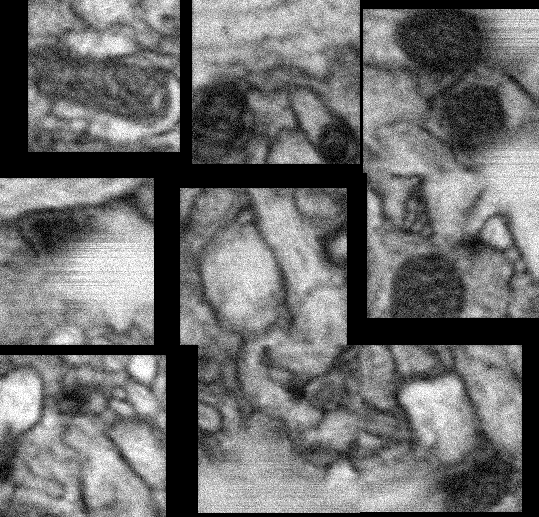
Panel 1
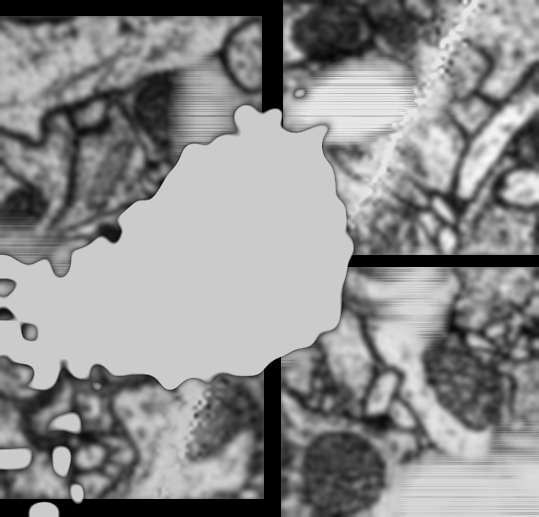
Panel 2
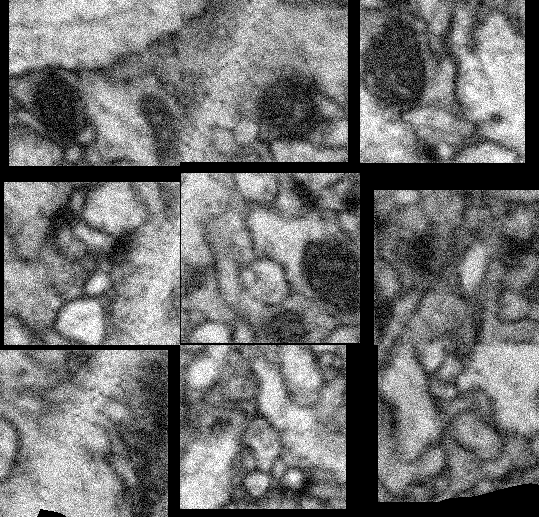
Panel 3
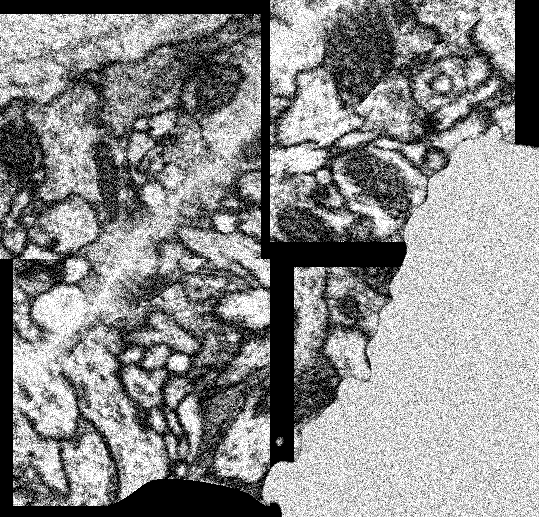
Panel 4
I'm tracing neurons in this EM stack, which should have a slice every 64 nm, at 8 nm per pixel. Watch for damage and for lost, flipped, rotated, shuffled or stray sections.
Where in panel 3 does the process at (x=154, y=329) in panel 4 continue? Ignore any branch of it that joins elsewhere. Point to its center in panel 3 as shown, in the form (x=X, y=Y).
(x=68, y=393)

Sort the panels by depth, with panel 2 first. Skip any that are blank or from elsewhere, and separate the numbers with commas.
2, 1, 4, 3

